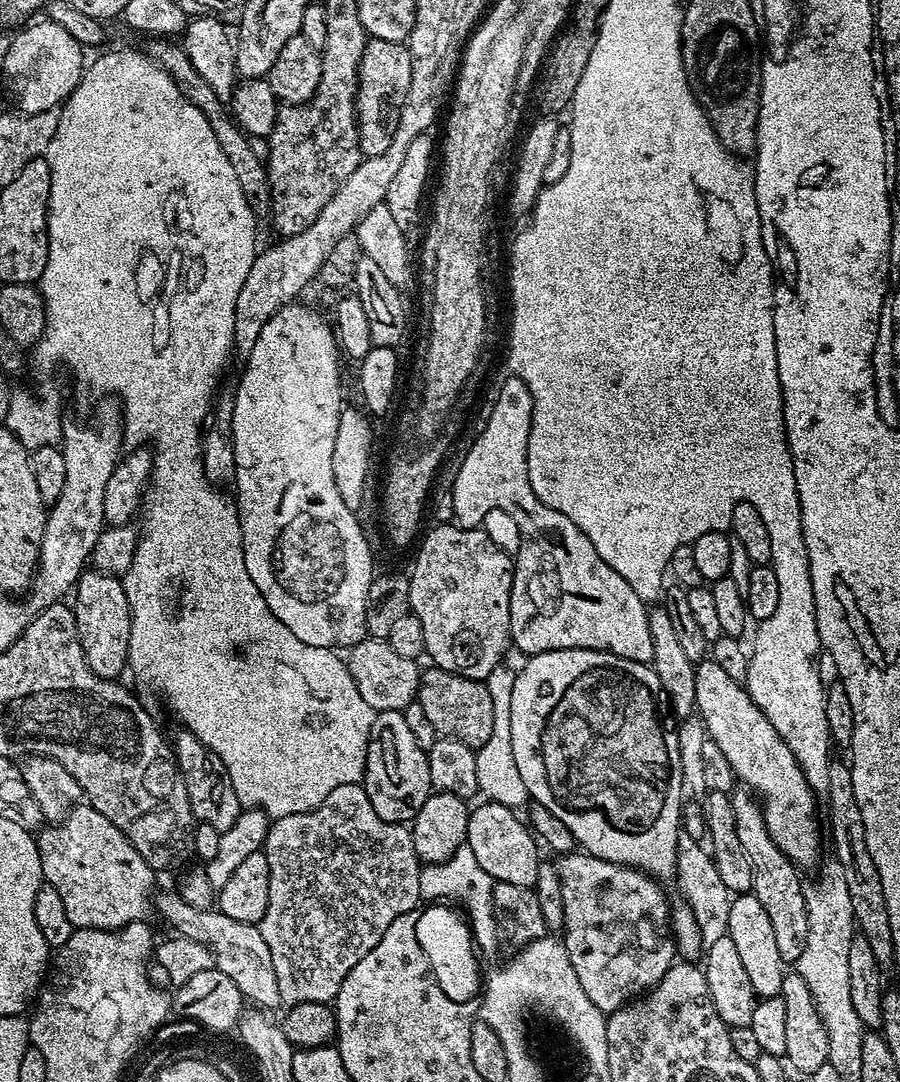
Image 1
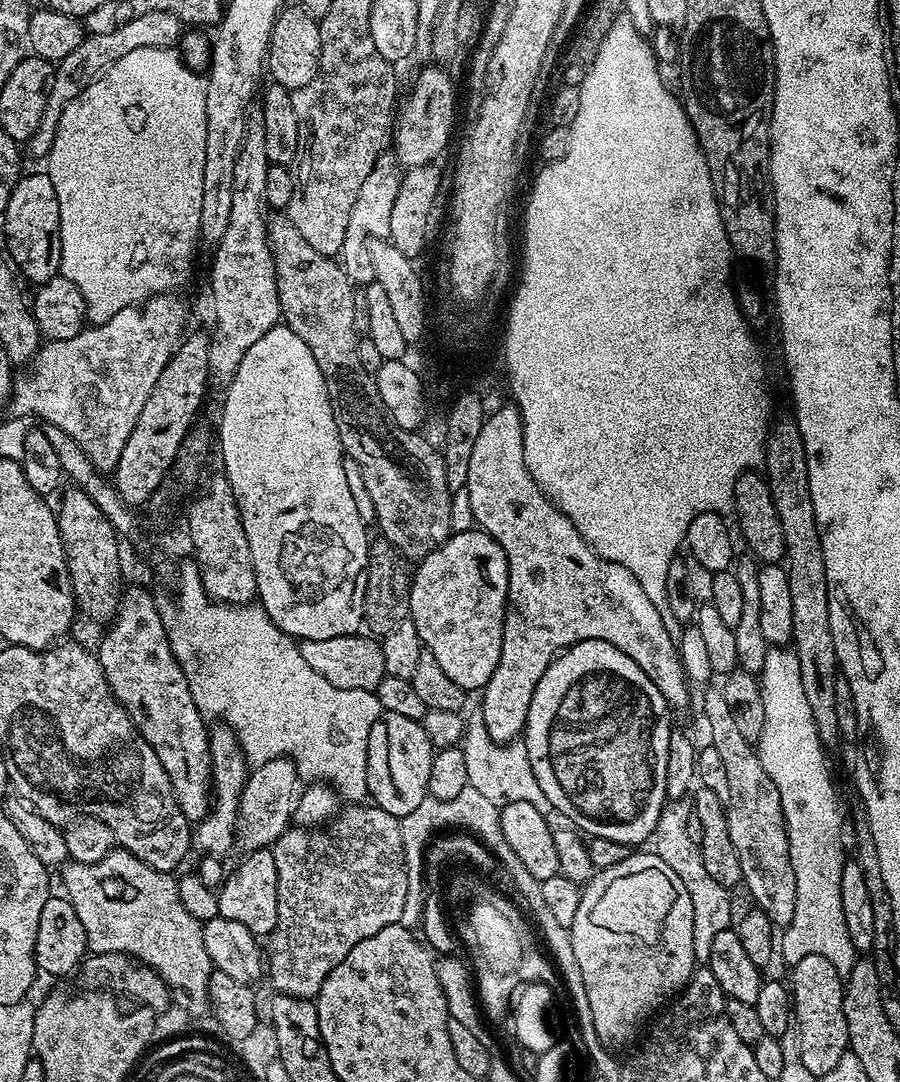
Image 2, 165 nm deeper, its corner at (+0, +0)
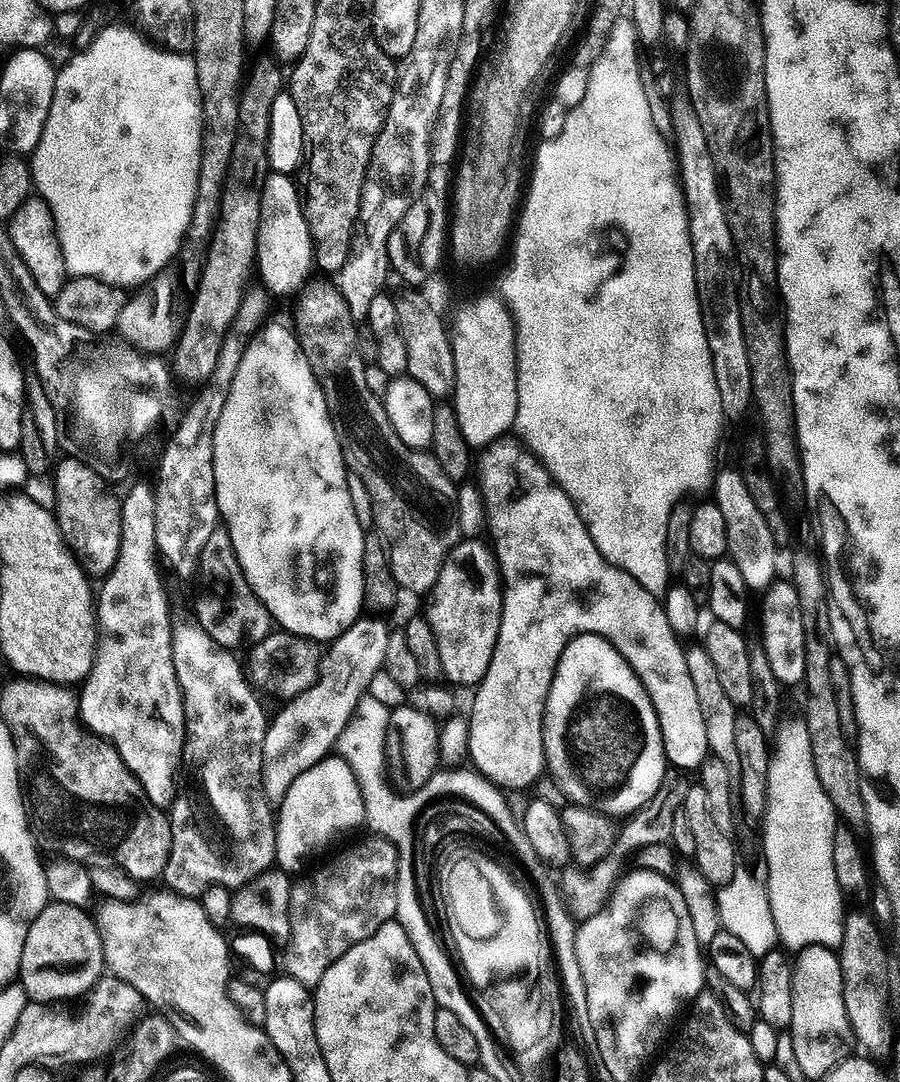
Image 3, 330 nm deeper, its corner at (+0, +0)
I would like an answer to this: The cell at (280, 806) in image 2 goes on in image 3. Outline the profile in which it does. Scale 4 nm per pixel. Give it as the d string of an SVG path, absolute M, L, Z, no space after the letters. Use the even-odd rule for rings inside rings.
M361 616L331 641L328 652L321 655L313 684L281 705L280 712L271 717L263 742L262 766L264 792L270 800L283 800L286 790L290 790L290 782L294 782L302 770L323 760L335 747L342 730L359 709L371 679L383 667L389 631L384 621Z

